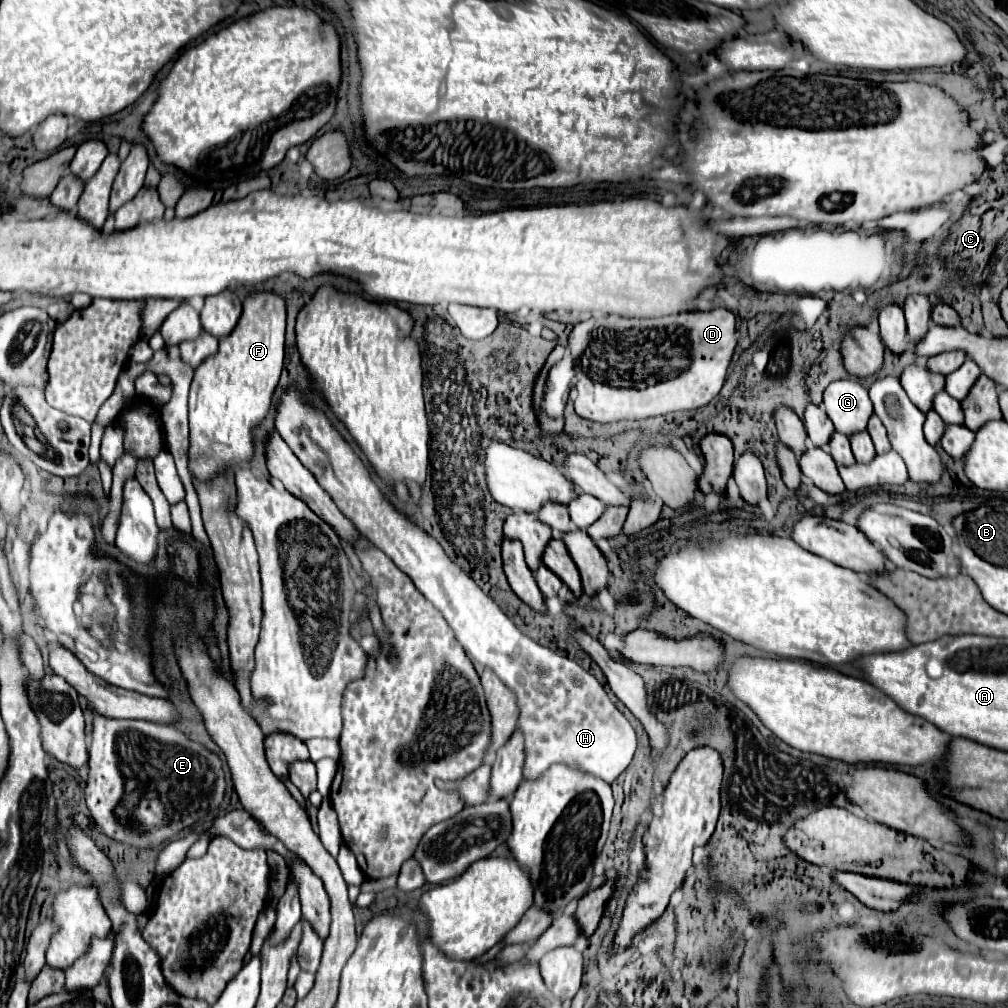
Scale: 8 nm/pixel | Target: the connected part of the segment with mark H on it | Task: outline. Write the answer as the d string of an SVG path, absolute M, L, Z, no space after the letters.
M288 389L282 397L276 413L276 431L302 465L314 473L340 511L354 521L358 531L384 551L442 613L466 655L494 671L494 675L512 689L520 709L518 729L524 735L524 779L536 781L550 765L564 763L594 777L602 777L606 783L616 781L634 757L636 733L596 677L584 671L576 661L538 645L518 631L472 577L448 559L436 539L428 537L382 497L364 463L330 425L326 415L304 405L294 389Z

